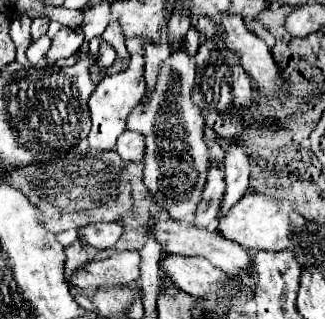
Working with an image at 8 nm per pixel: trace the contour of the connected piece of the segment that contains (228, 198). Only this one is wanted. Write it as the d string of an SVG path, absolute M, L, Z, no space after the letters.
M229 145L225 153L225 193L221 199L221 215L227 213L249 187L249 159L243 151L243 145Z

